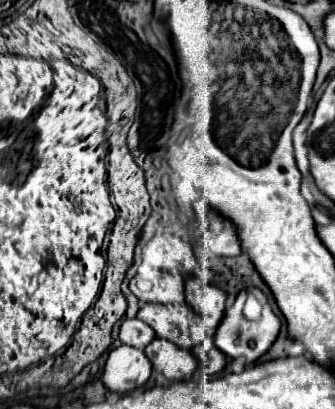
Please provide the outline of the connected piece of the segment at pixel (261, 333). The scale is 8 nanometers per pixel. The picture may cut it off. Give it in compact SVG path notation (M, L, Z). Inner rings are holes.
M255 289L255 297L257 297L259 303L263 305L261 319L257 319L257 321L245 319L245 315L243 315L243 297L239 297L239 299L235 301L235 305L233 305L231 309L227 309L225 319L223 319L223 323L217 327L217 335L215 335L215 345L217 345L227 357L231 357L231 359L243 357L247 367L251 367L251 365L275 343L275 339L277 339L277 335L279 335L279 327L281 327L281 321L279 321L279 317L273 313L267 297L265 297L259 289ZM249 341L255 341L255 345L251 347Z

